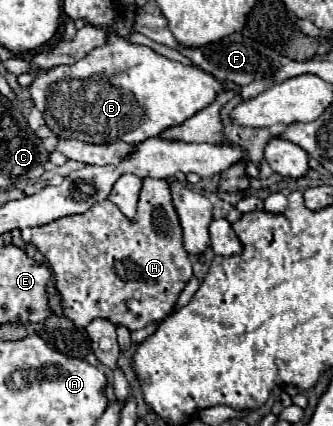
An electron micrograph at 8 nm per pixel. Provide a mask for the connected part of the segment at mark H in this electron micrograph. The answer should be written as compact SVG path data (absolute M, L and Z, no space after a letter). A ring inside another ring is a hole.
M142 180L142 194L134 220L128 220L116 208L116 204L106 199L94 204L84 214L64 216L52 224L36 228L24 228L22 238L24 242L32 242L48 258L50 268L54 268L56 288L62 296L64 316L70 318L78 328L86 328L94 318L106 318L116 326L122 324L134 332L148 326L150 322L164 320L172 312L178 294L192 278L192 264L188 252L182 246L182 228L172 204L168 180Z

